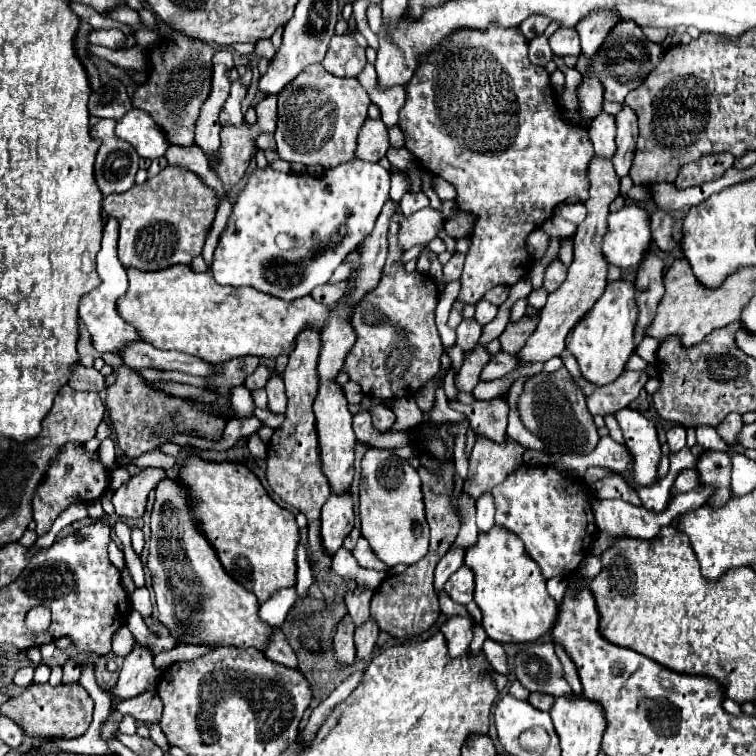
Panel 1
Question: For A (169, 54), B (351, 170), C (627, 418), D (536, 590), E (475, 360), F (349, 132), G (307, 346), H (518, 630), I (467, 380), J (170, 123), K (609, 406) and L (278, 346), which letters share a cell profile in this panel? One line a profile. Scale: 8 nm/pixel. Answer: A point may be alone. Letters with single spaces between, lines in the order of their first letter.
A J
B
C
D H
E I
F
G
K
L

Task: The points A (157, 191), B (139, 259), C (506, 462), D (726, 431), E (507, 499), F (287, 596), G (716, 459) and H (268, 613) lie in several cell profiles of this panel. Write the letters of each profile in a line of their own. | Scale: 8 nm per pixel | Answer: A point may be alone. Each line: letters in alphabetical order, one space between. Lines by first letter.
A B
C
D
E
F H
G

